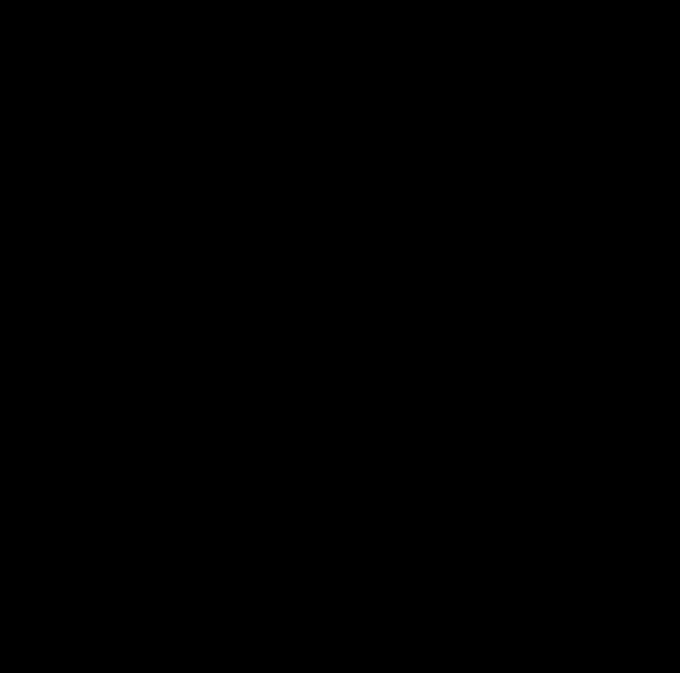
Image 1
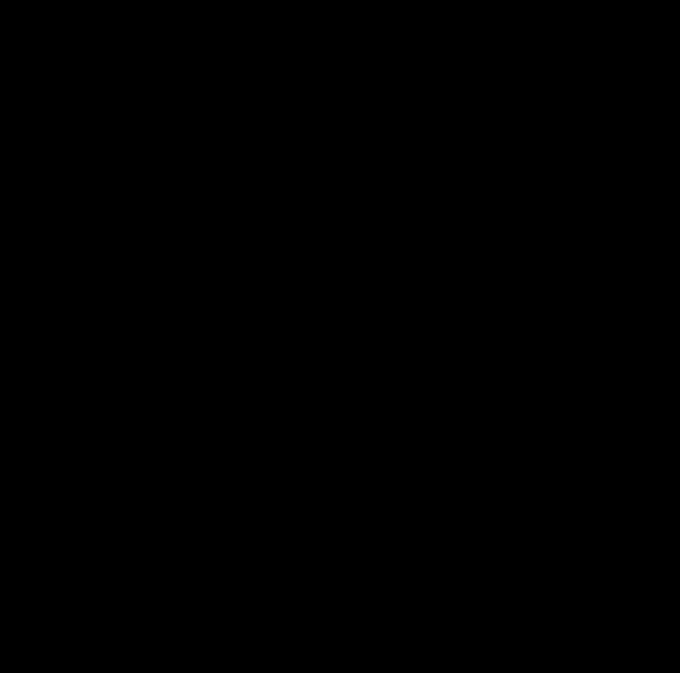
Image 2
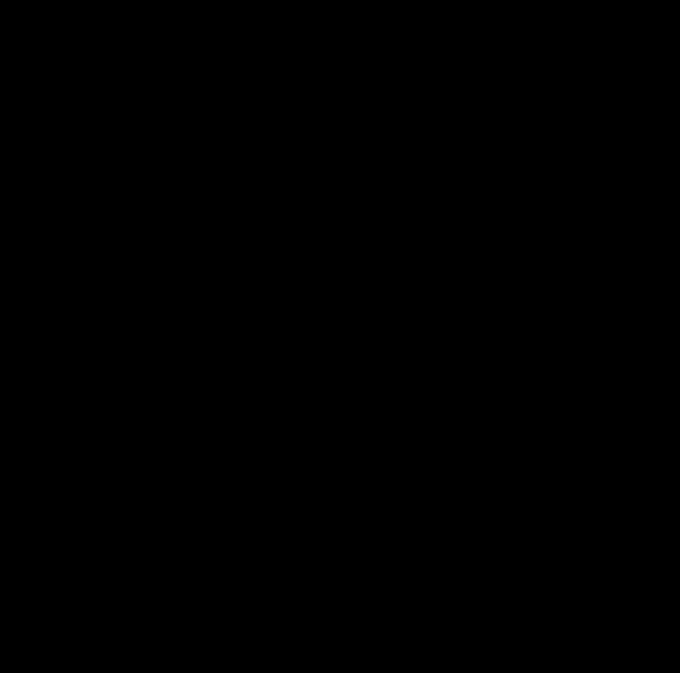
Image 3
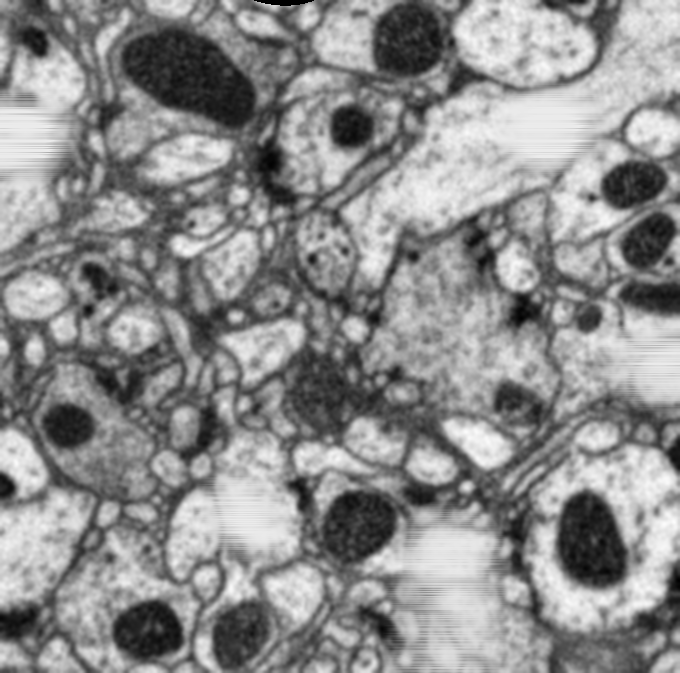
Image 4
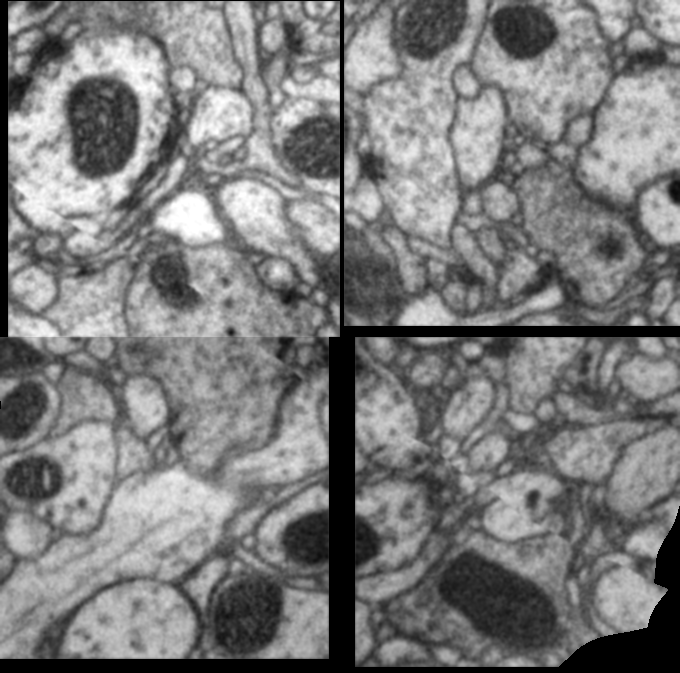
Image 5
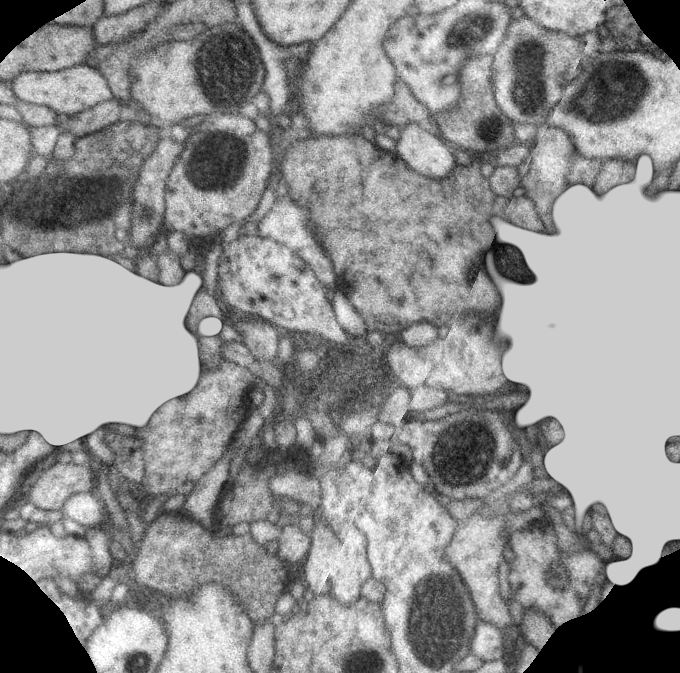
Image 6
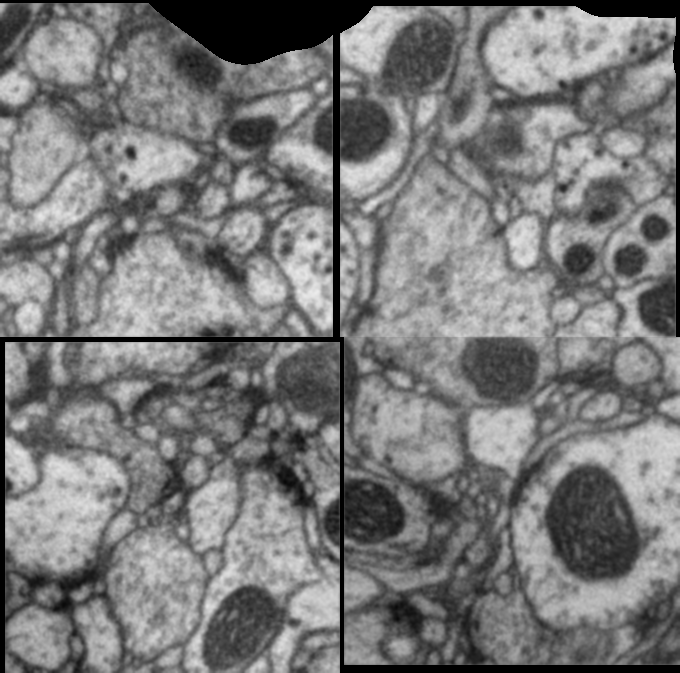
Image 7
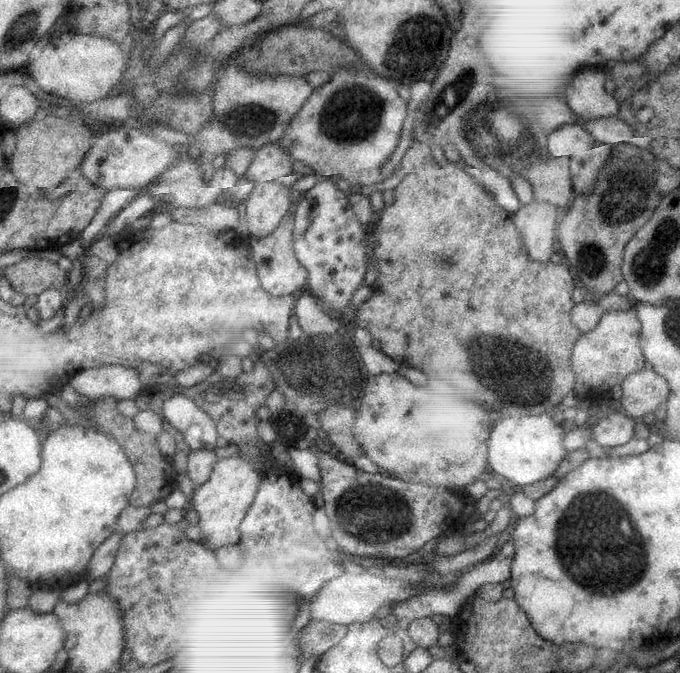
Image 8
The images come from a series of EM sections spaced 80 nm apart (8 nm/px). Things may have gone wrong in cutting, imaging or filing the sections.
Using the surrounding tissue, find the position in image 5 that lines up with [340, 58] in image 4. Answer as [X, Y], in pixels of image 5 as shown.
[322, 599]

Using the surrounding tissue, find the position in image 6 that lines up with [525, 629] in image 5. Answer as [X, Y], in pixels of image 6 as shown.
[25, 204]

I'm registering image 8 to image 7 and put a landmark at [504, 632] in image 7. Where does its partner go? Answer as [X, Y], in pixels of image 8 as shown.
[497, 636]

